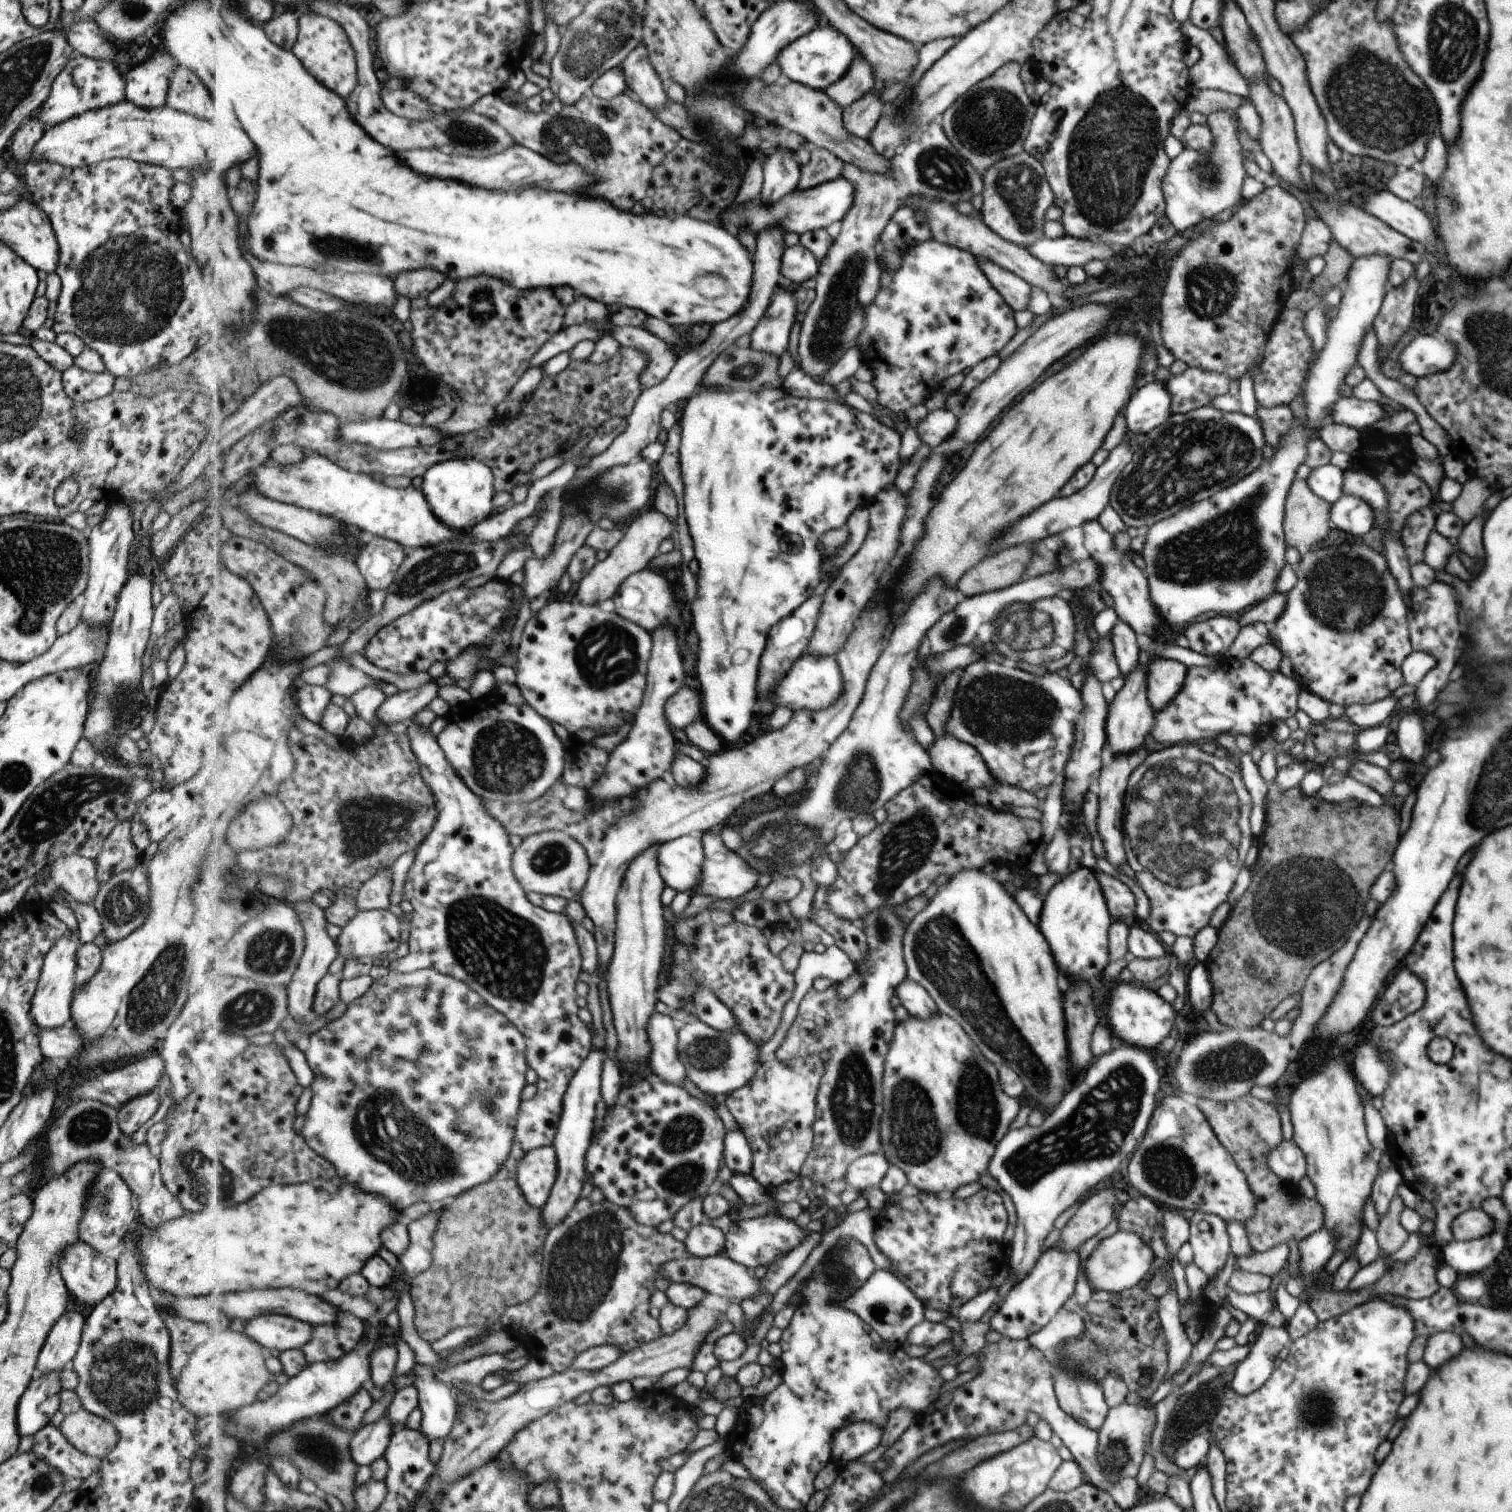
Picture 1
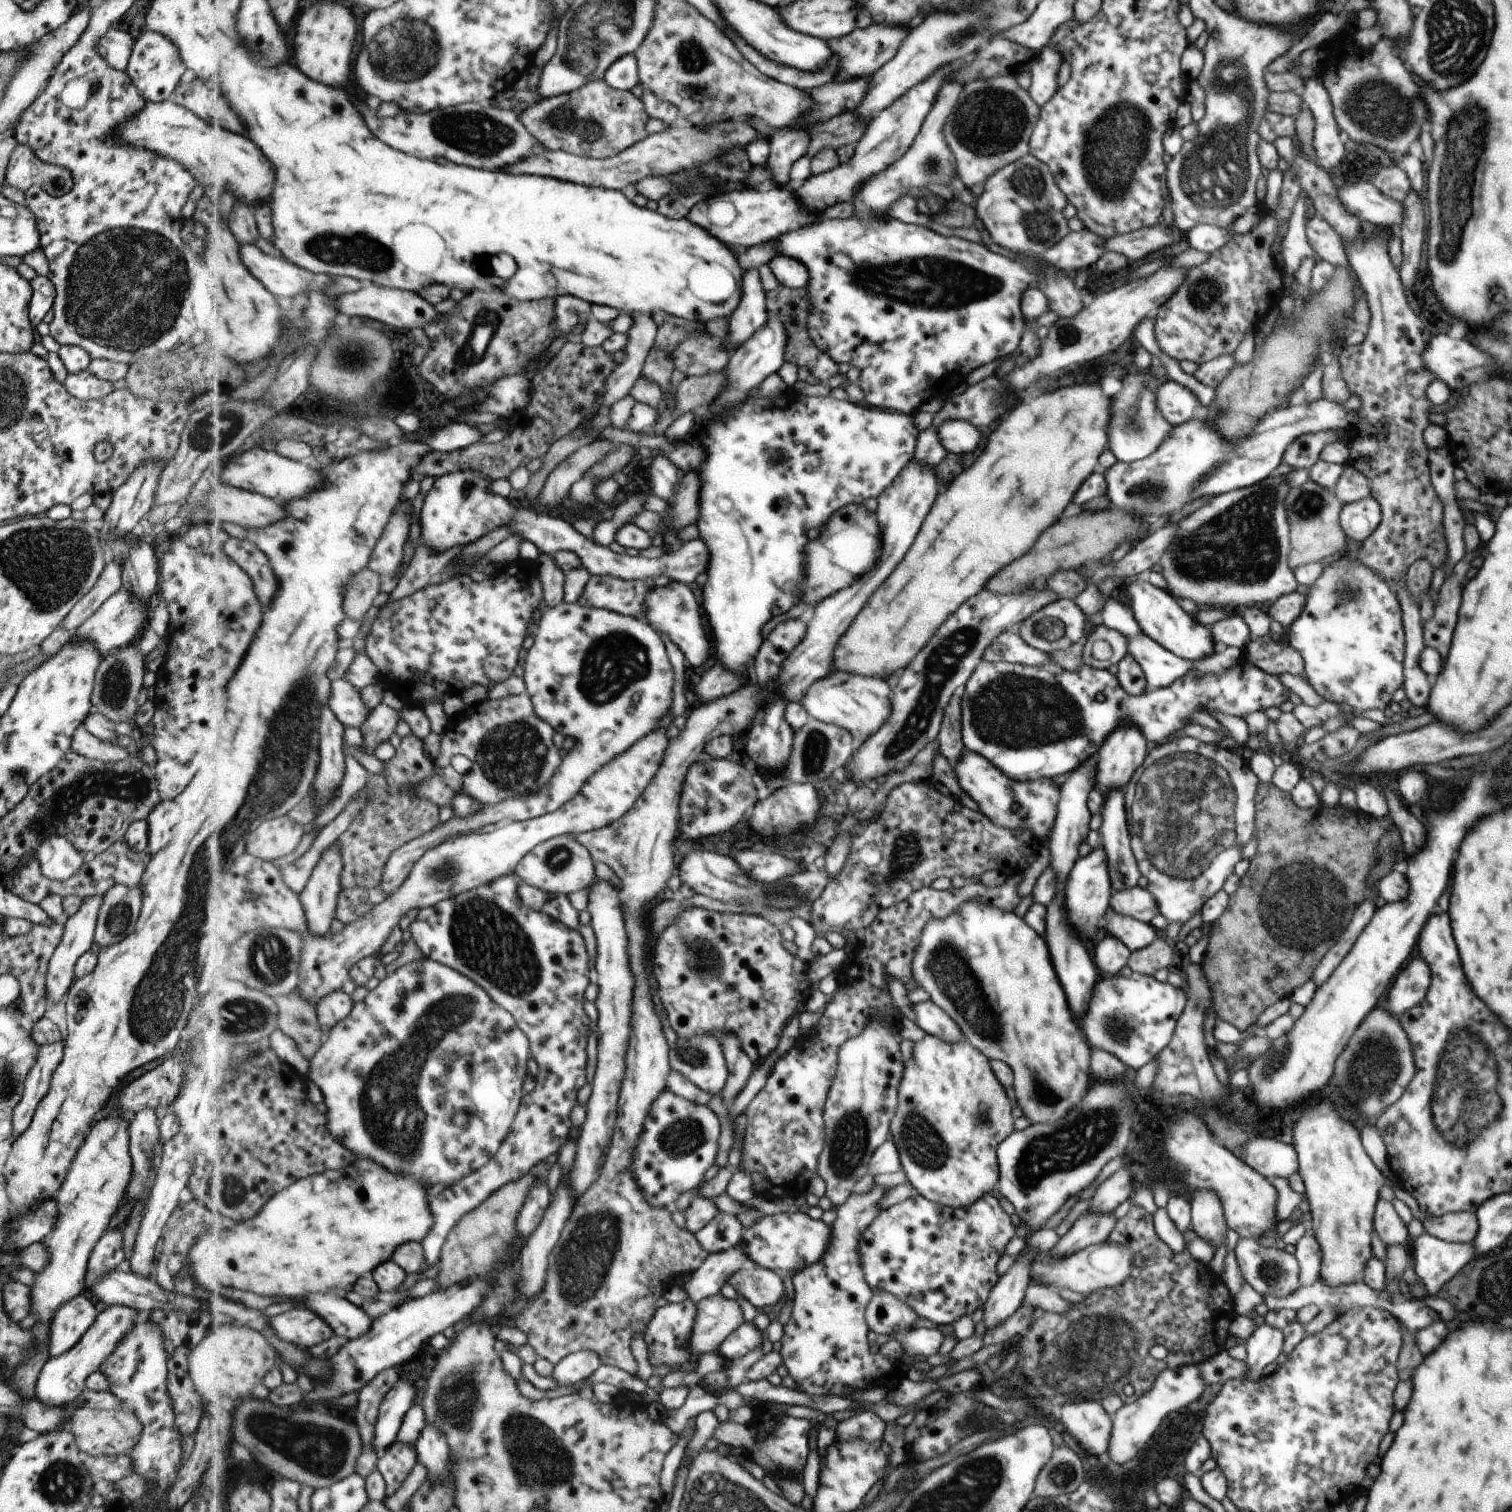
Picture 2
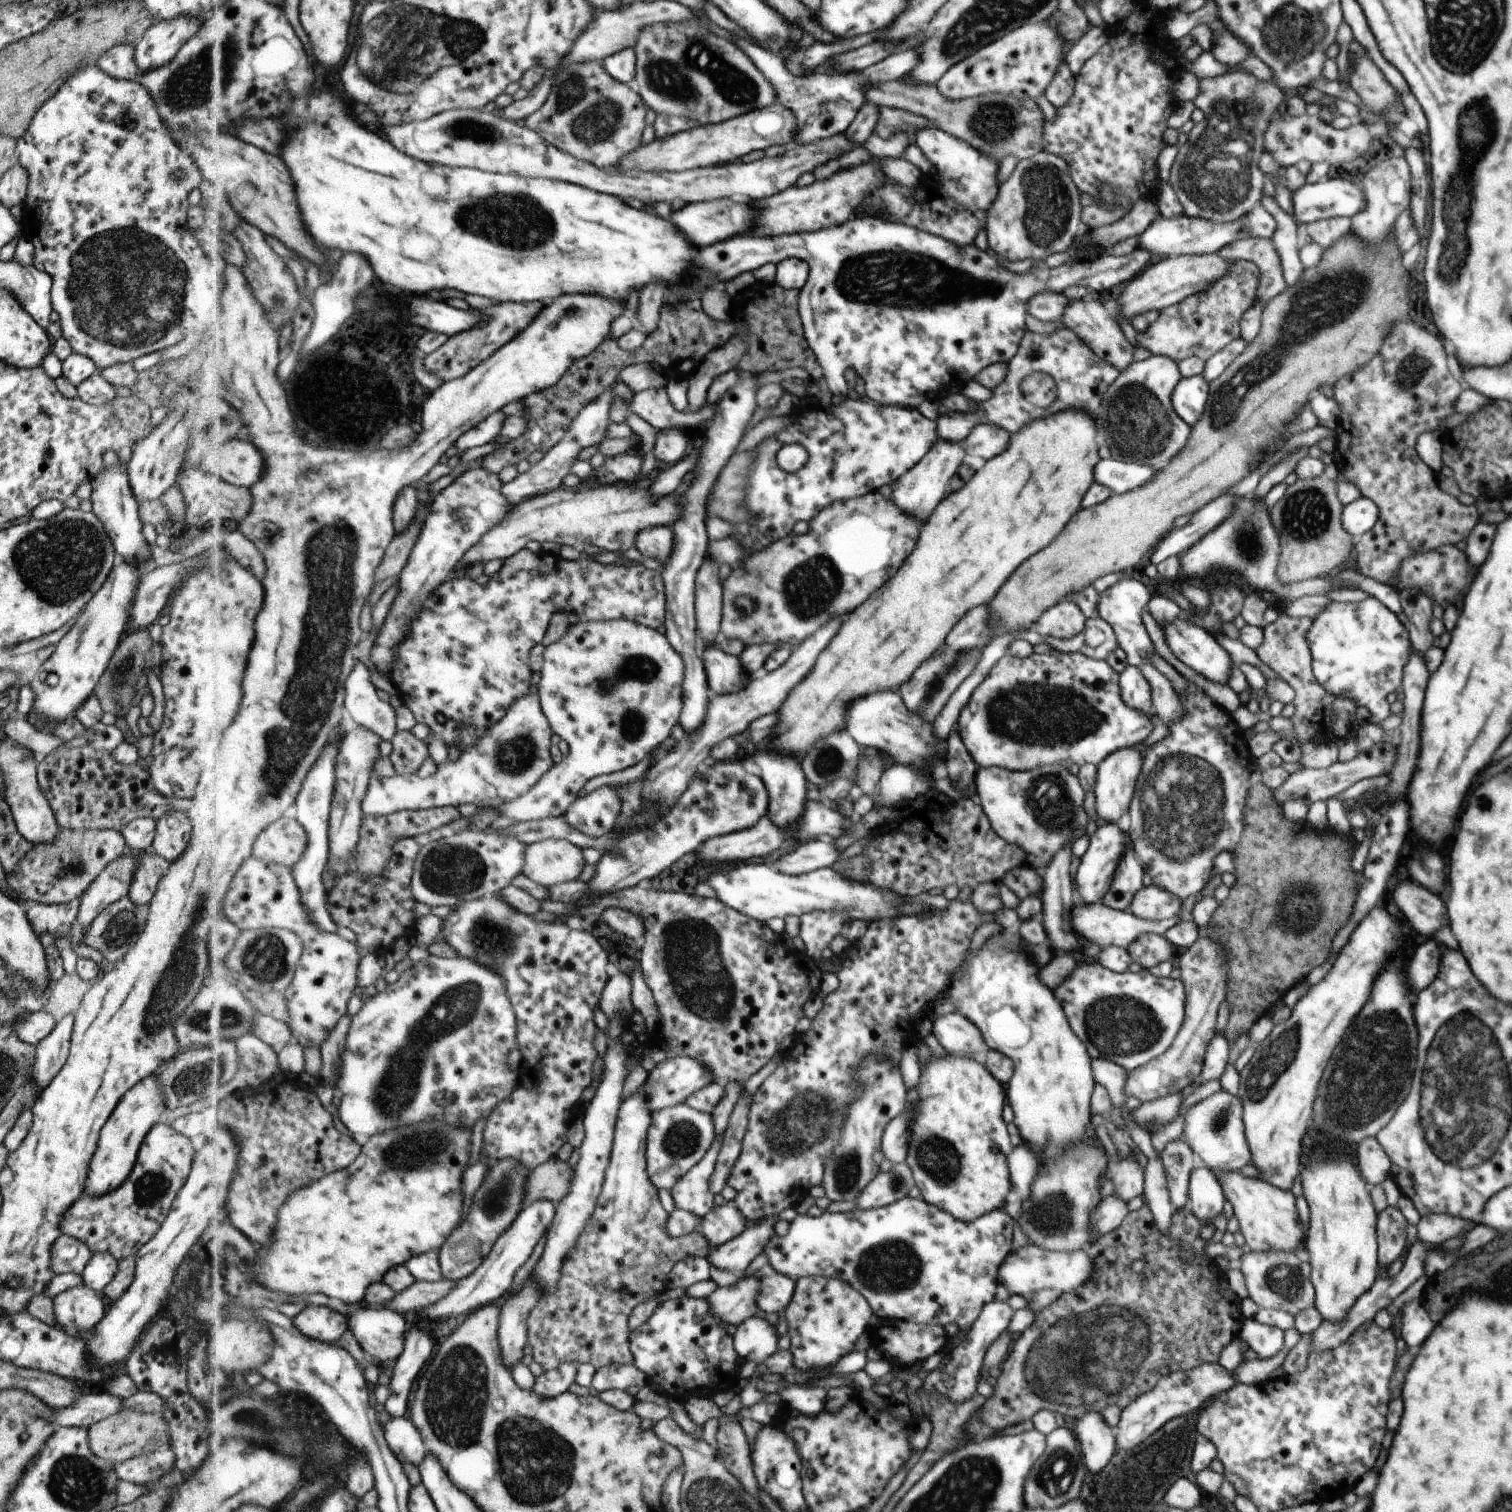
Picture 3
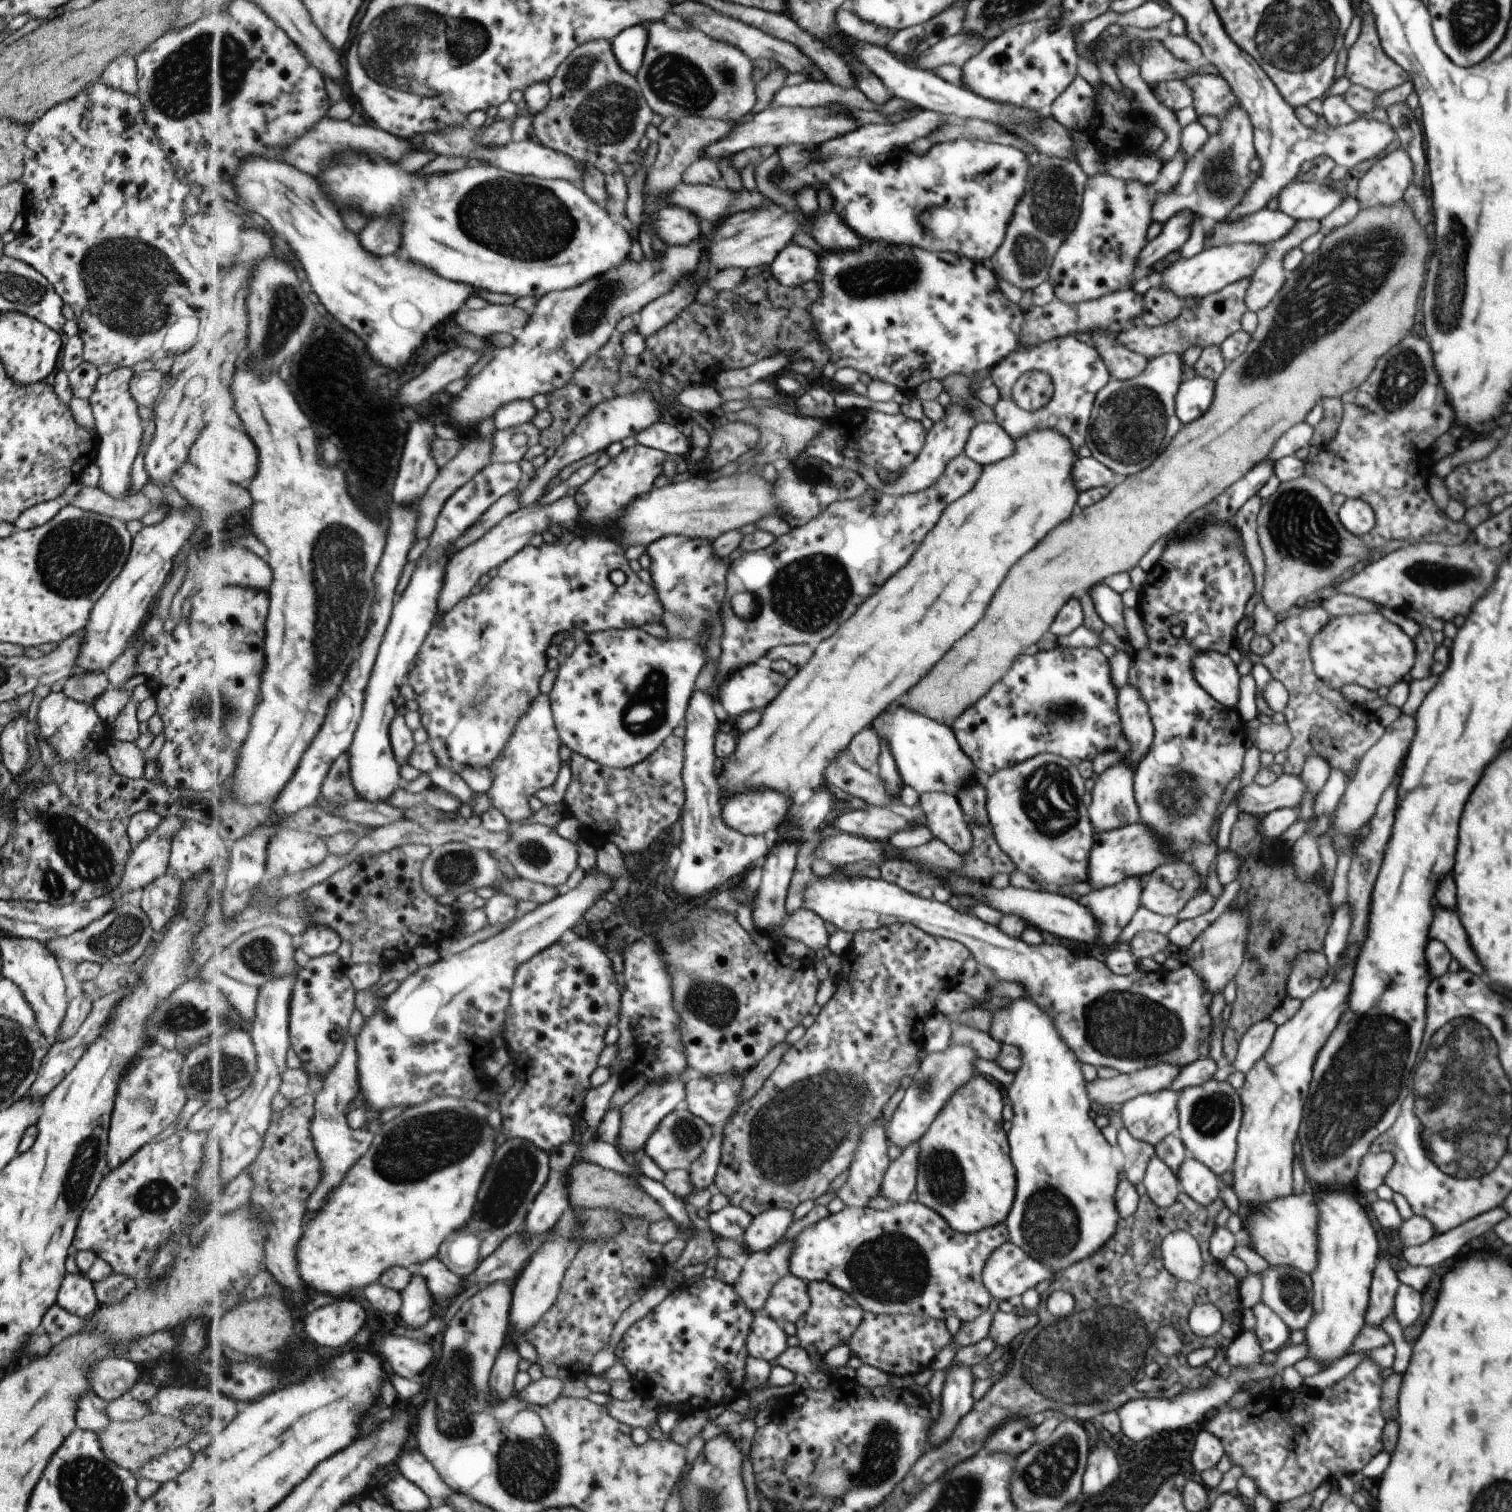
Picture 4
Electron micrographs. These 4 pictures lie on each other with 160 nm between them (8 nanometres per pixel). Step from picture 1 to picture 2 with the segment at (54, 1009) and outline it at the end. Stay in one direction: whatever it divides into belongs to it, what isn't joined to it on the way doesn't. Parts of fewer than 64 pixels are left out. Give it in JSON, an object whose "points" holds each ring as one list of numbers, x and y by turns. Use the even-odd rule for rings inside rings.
{"points":[[93,895,83,897,78,909,71,915,64,918,62,922,62,935,59,944,55,947,53,954,48,962,48,971,46,974,46,997,49,1001,59,1000,67,988,72,984,74,978,75,961,85,952,89,951,89,946,94,942,94,928,96,927,96,918,98,908,102,903,103,895]]}

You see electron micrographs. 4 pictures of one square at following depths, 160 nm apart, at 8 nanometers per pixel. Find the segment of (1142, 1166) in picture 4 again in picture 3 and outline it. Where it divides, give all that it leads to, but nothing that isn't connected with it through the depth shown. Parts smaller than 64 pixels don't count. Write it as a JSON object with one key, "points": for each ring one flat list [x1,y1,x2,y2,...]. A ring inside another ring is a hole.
{"points":[[1131,1154,1113,1170,1109,1181,1113,1188,1111,1196,1117,1196,1119,1200,1127,1203,1134,1197,1142,1196,1144,1170]]}

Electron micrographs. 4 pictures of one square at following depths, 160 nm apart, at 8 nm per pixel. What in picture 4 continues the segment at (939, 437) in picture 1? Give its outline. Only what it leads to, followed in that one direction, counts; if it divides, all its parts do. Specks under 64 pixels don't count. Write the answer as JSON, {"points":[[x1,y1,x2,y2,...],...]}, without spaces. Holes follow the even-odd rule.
{"points":[[975,422,969,431,962,453,984,467,985,464,993,464,1011,456,1013,442,997,422]]}

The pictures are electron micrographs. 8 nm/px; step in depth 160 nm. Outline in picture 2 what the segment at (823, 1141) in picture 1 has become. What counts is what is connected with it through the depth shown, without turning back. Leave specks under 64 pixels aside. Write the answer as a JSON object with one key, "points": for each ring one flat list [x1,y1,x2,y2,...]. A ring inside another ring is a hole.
{"points":[[882,1016,872,1017,859,1036,849,1039,839,1051,838,1074,826,1102,826,1148,819,1161,819,1176,826,1183,825,1195,836,1207,847,1202,855,1184,870,1172,870,1162,878,1146,889,1138,889,1123,898,1106,898,1088,903,1076,903,1060,897,1042,893,1040,893,1028]]}

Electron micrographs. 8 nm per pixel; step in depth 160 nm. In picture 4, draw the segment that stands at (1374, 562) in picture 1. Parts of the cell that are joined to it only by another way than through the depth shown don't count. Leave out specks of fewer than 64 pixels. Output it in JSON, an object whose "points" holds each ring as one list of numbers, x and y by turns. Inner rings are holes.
{"points":[[1377,612,1341,615,1332,618,1318,632,1311,643,1310,656,1315,674,1331,688,1357,684,1376,691,1380,686,1393,687,1412,670,1413,654,1417,654,1413,641]]}

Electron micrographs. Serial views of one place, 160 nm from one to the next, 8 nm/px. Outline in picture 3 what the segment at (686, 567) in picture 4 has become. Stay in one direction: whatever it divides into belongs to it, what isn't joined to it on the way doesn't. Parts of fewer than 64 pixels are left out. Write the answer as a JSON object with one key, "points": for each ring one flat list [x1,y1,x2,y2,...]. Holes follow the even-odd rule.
{"points":[[647,528,637,534,635,547,641,554,667,564,675,546,675,534,671,528]]}

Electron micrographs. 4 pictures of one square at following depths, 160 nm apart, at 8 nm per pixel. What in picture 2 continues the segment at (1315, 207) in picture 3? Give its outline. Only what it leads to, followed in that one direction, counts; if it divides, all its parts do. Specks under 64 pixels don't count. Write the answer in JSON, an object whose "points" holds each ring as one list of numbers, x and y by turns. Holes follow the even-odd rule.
{"points":[[1369,181,1337,188,1337,200,1352,217,1379,227,1397,229,1402,217,1402,202,1381,194]]}

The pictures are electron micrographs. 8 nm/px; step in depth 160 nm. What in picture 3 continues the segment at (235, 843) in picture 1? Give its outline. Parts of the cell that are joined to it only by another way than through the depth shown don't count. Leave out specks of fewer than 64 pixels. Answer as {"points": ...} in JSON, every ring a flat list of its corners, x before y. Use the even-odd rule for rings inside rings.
{"points":[[282,818,255,840,253,856,293,868,307,851,308,834,296,819]]}

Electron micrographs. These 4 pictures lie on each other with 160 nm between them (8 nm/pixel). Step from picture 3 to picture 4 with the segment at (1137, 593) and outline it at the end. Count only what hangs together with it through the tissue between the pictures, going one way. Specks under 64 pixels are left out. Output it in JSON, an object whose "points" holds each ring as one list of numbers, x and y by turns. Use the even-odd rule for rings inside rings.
{"points":[[1102,581,1095,583,1087,592,1092,600,1097,616,1101,618,1104,624,1110,624,1110,627,1127,643,1127,636,1122,626,1122,610,1120,596,1113,592]]}

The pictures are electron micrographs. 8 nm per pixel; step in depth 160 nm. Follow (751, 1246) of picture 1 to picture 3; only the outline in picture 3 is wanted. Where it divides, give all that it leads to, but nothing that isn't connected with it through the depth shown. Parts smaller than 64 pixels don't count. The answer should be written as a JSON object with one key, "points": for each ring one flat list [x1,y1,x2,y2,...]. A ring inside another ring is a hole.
{"points":[[909,1196,901,1198,892,1204,873,1208,873,1210,853,1210,851,1212,843,1212,843,1214,831,1214,824,1212,817,1218,809,1216,802,1209,798,1215,790,1222,789,1229,786,1234,779,1236,773,1234,769,1244,765,1246,763,1254,768,1258,768,1266,771,1266,776,1272,785,1276,795,1278,795,1282,799,1279,809,1276,827,1276,841,1278,845,1282,849,1282,855,1290,859,1290,869,1300,869,1304,874,1309,874,1317,878,1320,899,1320,910,1321,913,1323,934,1323,941,1326,957,1326,959,1332,957,1340,963,1338,963,1333,968,1333,973,1327,975,1320,980,1315,979,1310,982,1310,987,1302,993,1300,995,1294,995,1274,999,1274,999,1266,1003,1264,1009,1248,1011,1248,1011,1234,1013,1234,1013,1226,1011,1226,1011,1218,1003,1210,995,1210,995,1212,987,1212,979,1216,979,1219,971,1220,971,1222,962,1222,951,1216,949,1212,936,1208,935,1206,926,1204,923,1200,909,1198]]}

